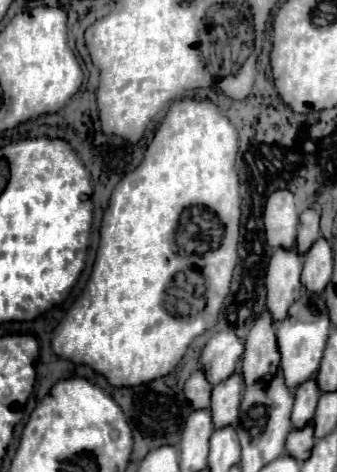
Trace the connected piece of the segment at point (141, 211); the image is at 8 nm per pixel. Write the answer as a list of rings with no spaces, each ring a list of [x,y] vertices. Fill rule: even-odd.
[[[178,101],[172,103],[160,123],[142,163],[134,173],[122,177],[116,185],[110,205],[104,211],[100,227],[100,245],[96,263],[86,289],[70,307],[66,317],[52,333],[52,351],[72,363],[88,365],[104,375],[112,387],[134,387],[158,377],[166,377],[184,357],[188,345],[208,329],[208,317],[216,319],[220,305],[230,291],[232,271],[238,263],[238,221],[240,193],[234,159],[238,153],[238,133],[234,125],[210,101]],[[190,207],[206,207],[220,219],[220,229],[208,227],[186,229],[184,211]],[[188,269],[200,269],[204,277],[204,303],[200,311],[182,311],[170,297],[172,279]]]

